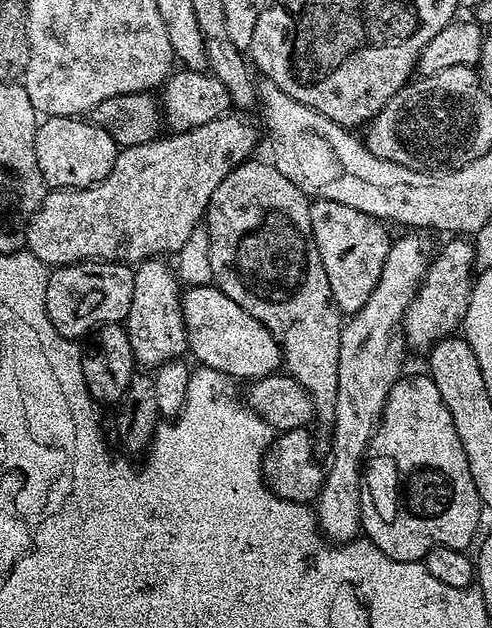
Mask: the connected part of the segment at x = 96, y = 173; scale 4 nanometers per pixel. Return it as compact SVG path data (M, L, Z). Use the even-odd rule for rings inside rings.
M78 117L45 118L36 131L36 163L40 163L40 175L44 175L50 189L87 189L89 185L103 181L116 163L119 148L108 131Z

